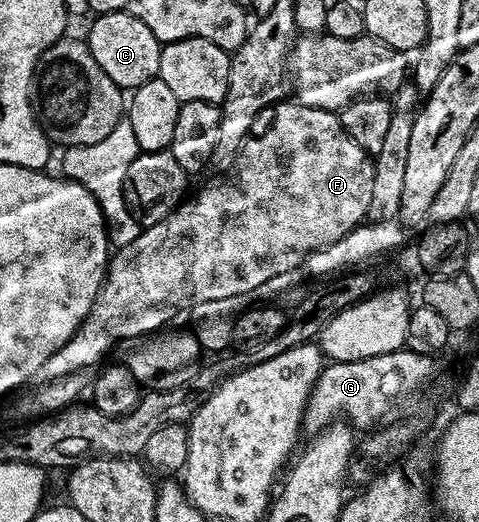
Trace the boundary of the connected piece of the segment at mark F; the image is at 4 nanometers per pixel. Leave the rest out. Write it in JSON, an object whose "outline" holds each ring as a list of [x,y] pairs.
{"outline":[[[284,101],[278,104],[274,108],[273,114],[275,114],[275,120],[264,129],[263,135],[252,134],[247,142],[240,147],[239,154],[230,164],[229,170],[231,172],[224,179],[215,179],[212,183],[205,184],[192,199],[191,196],[184,198],[183,202],[169,213],[169,217],[165,217],[157,225],[142,228],[135,241],[118,248],[110,256],[107,265],[107,278],[104,279],[101,289],[89,309],[87,320],[80,325],[77,333],[73,333],[73,337],[69,337],[69,341],[65,341],[65,345],[61,345],[61,349],[57,349],[57,353],[53,353],[53,357],[49,357],[49,361],[45,361],[45,365],[41,365],[41,369],[37,369],[33,382],[18,396],[18,398],[20,397],[19,411],[25,415],[23,417],[42,417],[48,413],[60,411],[63,407],[72,406],[78,400],[75,398],[83,390],[84,394],[94,384],[95,376],[104,366],[105,360],[103,358],[110,351],[112,353],[113,348],[120,340],[158,332],[170,324],[167,322],[174,315],[181,314],[183,310],[184,314],[188,309],[201,305],[201,301],[225,301],[229,297],[251,295],[261,285],[265,285],[265,281],[273,281],[273,277],[281,277],[281,273],[289,273],[302,268],[309,253],[313,253],[325,245],[333,245],[333,241],[341,241],[341,237],[345,237],[345,233],[360,226],[368,218],[369,200],[373,197],[375,160],[368,155],[365,149],[361,149],[361,145],[357,145],[357,141],[353,141],[353,137],[349,137],[349,133],[345,133],[338,114],[320,107],[310,107],[298,101]]]}

